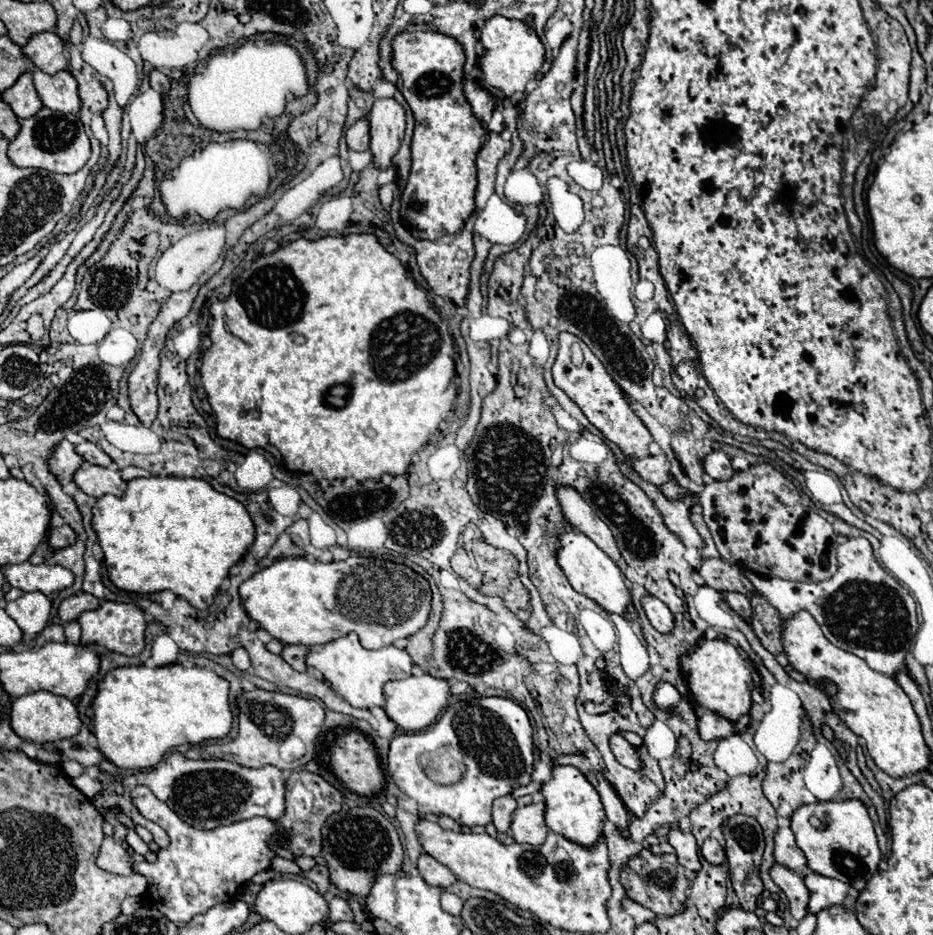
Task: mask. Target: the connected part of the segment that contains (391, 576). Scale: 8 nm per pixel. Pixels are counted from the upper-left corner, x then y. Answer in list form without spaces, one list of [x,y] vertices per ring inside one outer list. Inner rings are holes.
[[[351,556],[343,562],[307,562],[305,558],[281,558],[281,560],[275,560],[269,568],[263,568],[259,570],[257,574],[253,574],[249,580],[245,580],[241,586],[239,586],[239,596],[241,596],[241,602],[243,602],[243,608],[247,612],[247,616],[259,624],[261,630],[269,632],[275,640],[283,642],[283,644],[299,644],[299,646],[307,646],[307,648],[313,648],[317,644],[325,644],[325,642],[331,642],[335,638],[341,638],[349,632],[355,632],[361,640],[361,646],[363,648],[369,648],[369,650],[377,650],[377,648],[383,648],[383,646],[389,646],[393,642],[397,642],[399,638],[407,638],[411,634],[415,634],[417,630],[421,630],[427,622],[427,614],[429,614],[429,606],[431,606],[431,590],[429,590],[429,584],[423,576],[415,574],[411,568],[403,566],[403,564],[393,564],[393,562],[385,562],[381,558],[365,558],[365,556]]]

